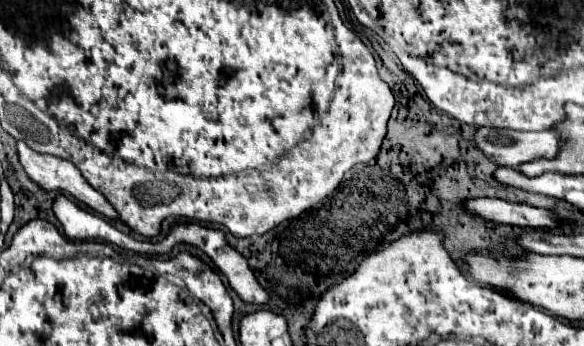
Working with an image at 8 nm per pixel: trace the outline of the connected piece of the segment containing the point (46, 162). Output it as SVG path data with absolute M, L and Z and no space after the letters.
M17 142L17 154L19 154L19 160L21 160L21 164L23 164L27 176L29 176L33 182L37 182L41 188L53 190L53 192L71 194L73 198L77 198L77 200L81 200L83 204L87 204L89 208L93 208L93 210L97 210L97 212L101 212L101 214L105 214L105 216L109 216L109 218L117 218L115 210L113 210L111 204L103 198L103 194L99 194L95 188L91 188L89 182L81 176L81 172L79 172L69 160L61 160L61 158L51 156L51 154L39 154L39 152L31 150L25 142Z

